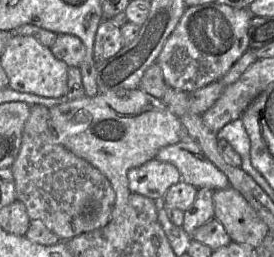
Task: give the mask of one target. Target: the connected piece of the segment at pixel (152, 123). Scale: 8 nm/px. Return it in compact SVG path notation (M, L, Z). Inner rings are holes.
M141 88L98 93L94 97L83 96L77 100L67 100L49 108L49 114L50 128L58 141L76 156L96 167L110 181L116 194L111 219L121 215L131 195L128 172L155 158L161 148L189 139L185 127L167 105Z

